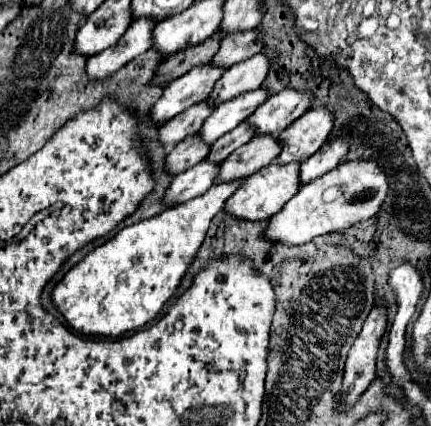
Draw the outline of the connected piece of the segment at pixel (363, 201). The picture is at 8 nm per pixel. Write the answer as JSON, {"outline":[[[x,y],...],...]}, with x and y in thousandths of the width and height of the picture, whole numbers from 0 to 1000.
{"outline":[[[872,371],[807,376],[775,399],[738,413],[719,432],[705,432],[659,488],[626,512],[617,554],[631,568],[654,573],[710,573],[733,554],[803,540],[840,516],[872,507],[900,460],[900,413],[882,394]]]}

